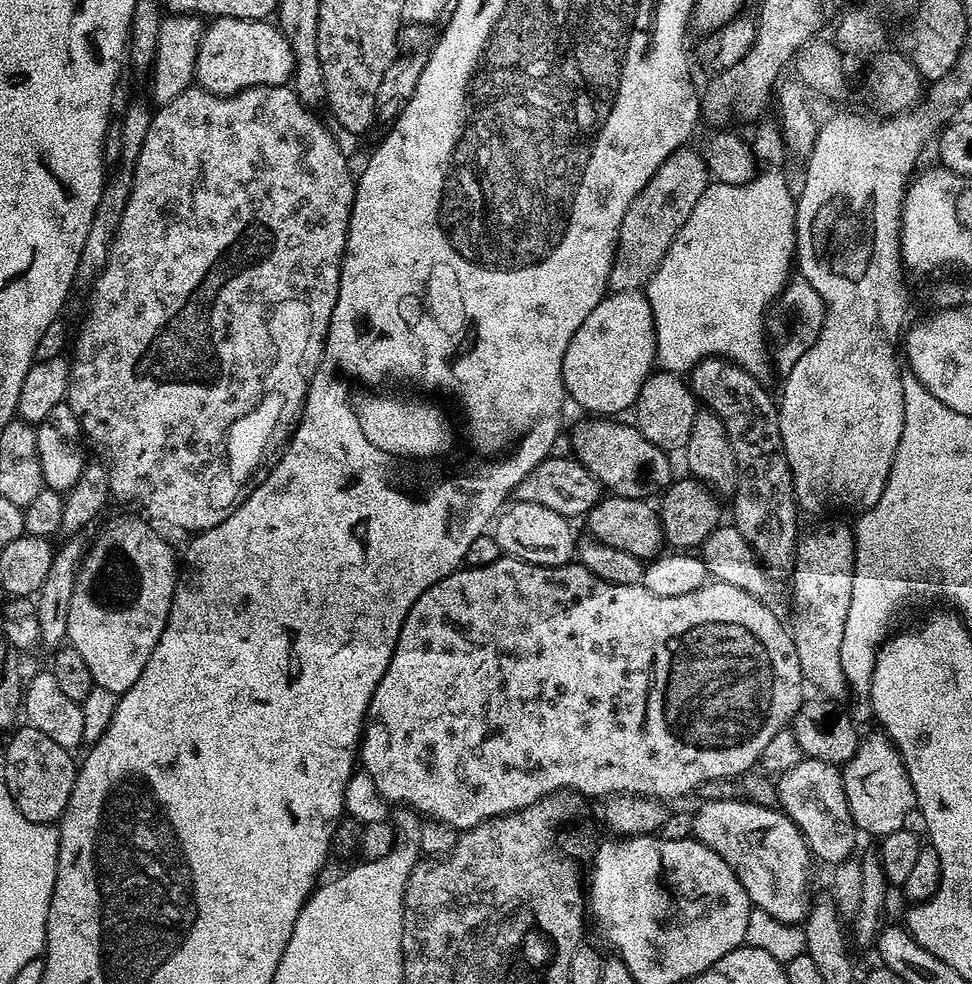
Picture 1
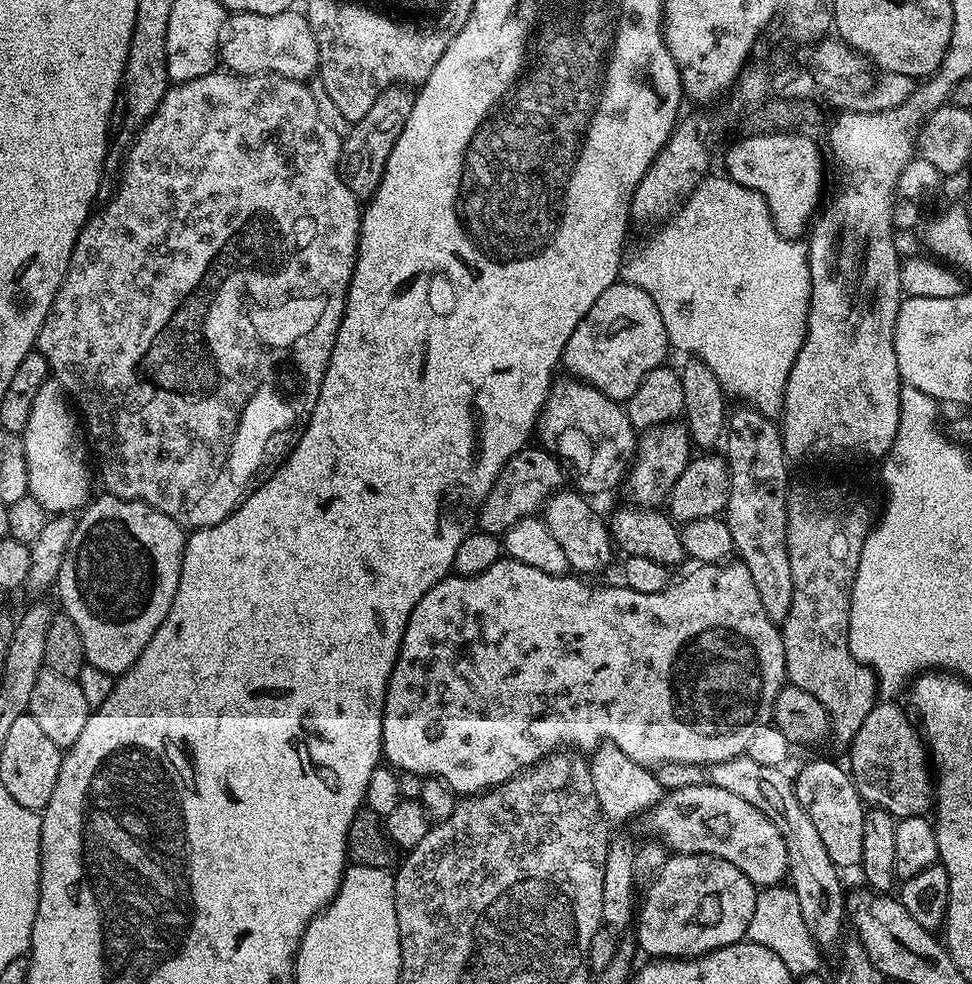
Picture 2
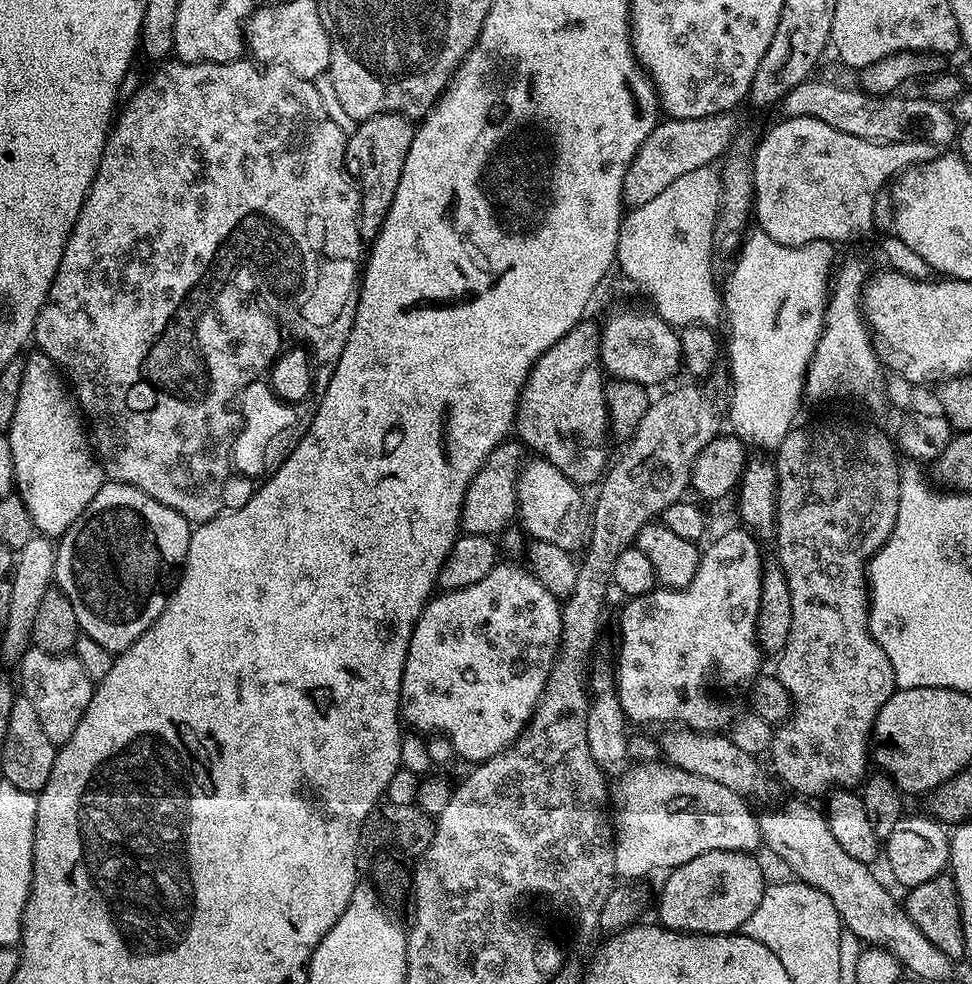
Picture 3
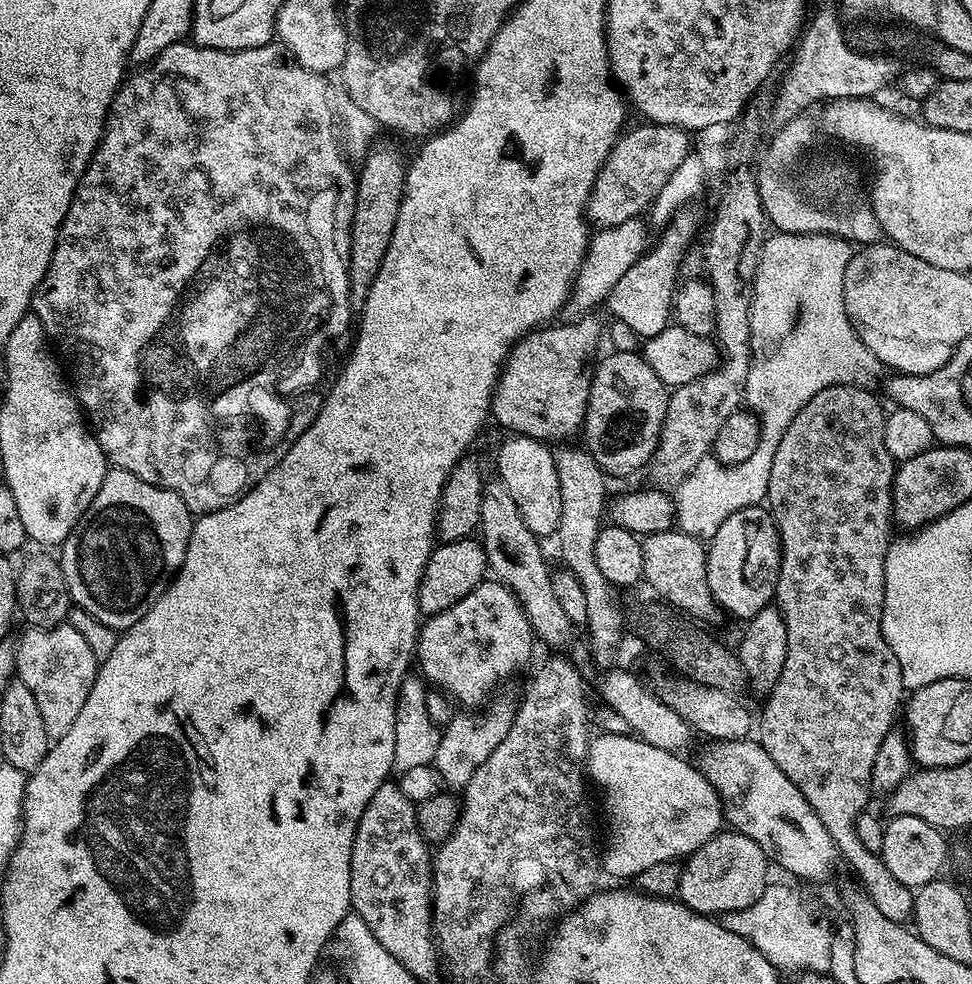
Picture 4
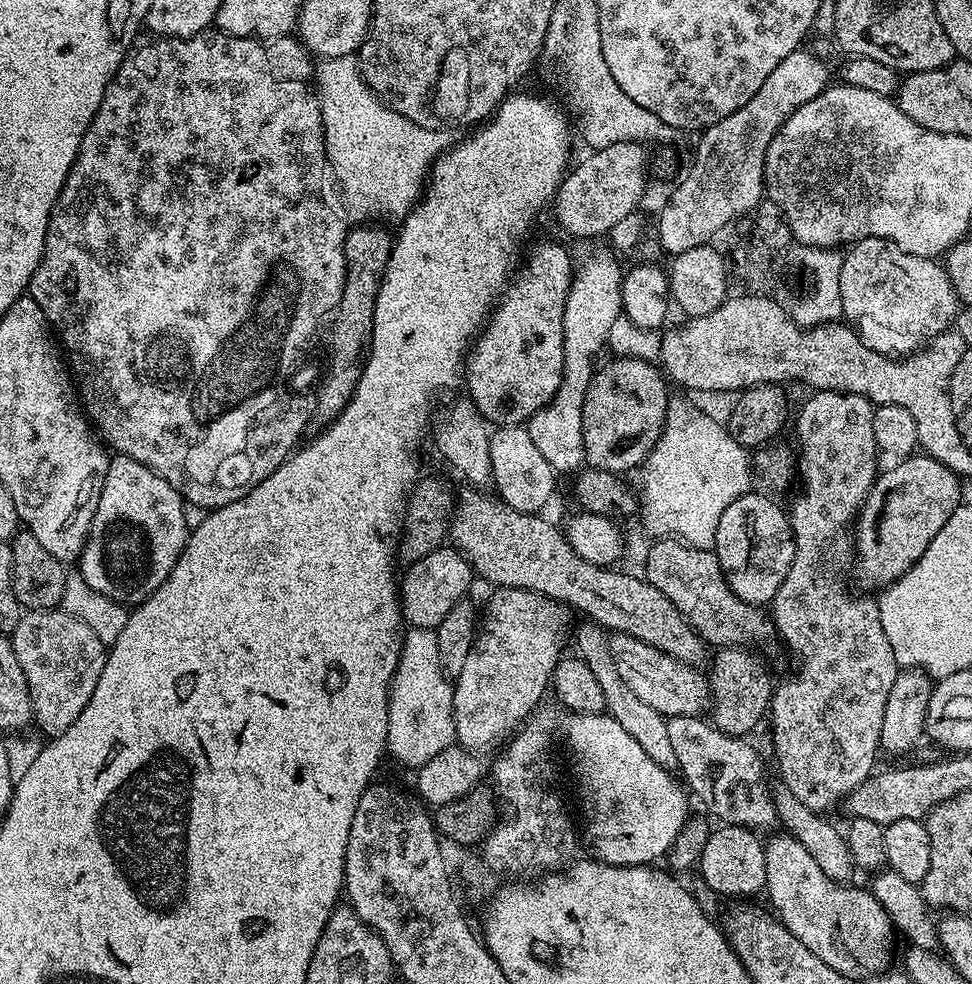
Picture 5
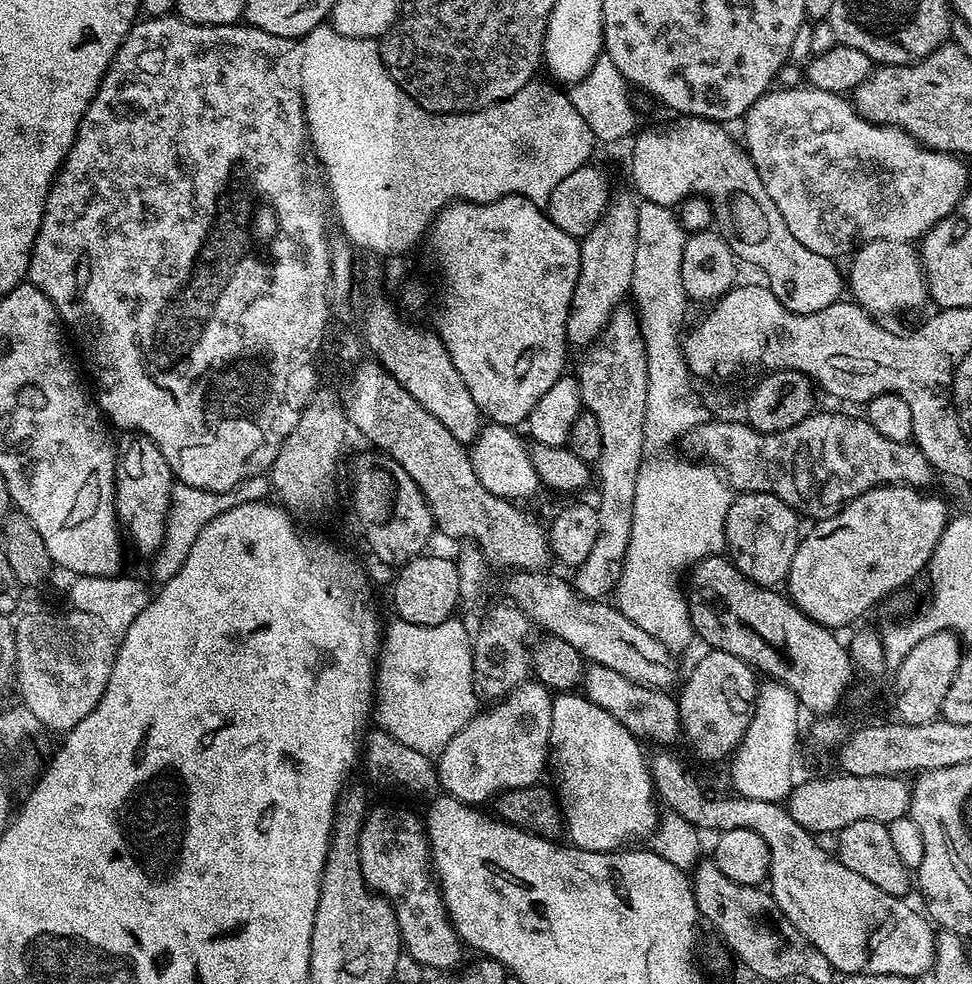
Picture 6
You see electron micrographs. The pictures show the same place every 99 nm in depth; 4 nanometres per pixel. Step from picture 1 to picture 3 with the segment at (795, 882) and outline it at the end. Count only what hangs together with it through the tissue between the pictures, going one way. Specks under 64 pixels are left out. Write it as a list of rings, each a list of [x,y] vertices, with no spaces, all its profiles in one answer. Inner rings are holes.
[[[667,762],[633,763],[620,775],[622,776],[616,784],[614,782],[610,788],[610,819],[614,833],[612,849],[617,877],[636,882],[639,881],[639,876],[648,876],[659,868],[677,868],[690,862],[690,858],[698,858],[698,854],[710,850],[755,853],[756,847],[761,847],[762,837],[757,813],[752,813],[748,809],[749,801],[734,794],[734,790],[726,790],[726,786],[710,782],[710,778],[690,774]]]

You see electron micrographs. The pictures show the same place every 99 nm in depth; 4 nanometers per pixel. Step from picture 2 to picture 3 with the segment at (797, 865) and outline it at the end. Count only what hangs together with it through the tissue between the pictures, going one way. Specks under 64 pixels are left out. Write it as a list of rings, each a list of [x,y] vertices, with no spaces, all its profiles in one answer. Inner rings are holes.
[[[672,726],[658,736],[658,743],[663,759],[676,768],[686,770],[690,774],[698,774],[702,778],[710,778],[710,782],[718,782],[726,786],[726,790],[734,790],[734,794],[755,802],[759,796],[768,796],[772,792],[773,777],[769,769],[759,763],[757,757],[746,754],[742,746],[732,741],[731,735],[714,732],[694,732],[683,726]]]

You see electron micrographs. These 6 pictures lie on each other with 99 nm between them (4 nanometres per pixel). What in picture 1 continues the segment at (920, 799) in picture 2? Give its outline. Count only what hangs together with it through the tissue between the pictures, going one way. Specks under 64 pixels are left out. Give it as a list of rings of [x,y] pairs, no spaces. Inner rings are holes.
[[[883,734],[865,735],[861,739],[856,756],[842,768],[846,802],[861,833],[869,832],[875,838],[894,834],[909,822],[908,815],[917,811],[914,786],[910,784],[908,771],[895,744]]]

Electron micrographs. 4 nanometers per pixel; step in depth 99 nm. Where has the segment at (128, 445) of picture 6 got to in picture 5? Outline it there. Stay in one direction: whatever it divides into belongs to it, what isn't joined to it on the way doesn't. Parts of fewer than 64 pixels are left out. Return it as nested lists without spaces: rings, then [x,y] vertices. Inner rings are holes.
[[[113,455],[108,461],[102,494],[90,522],[88,537],[84,539],[84,548],[78,557],[78,574],[86,582],[86,586],[125,606],[135,606],[142,603],[147,596],[152,596],[154,590],[158,590],[158,586],[166,582],[170,570],[174,570],[188,541],[190,527],[185,509],[184,497],[174,486],[170,486],[170,482],[166,482],[166,478],[144,464],[139,464],[134,458]]]

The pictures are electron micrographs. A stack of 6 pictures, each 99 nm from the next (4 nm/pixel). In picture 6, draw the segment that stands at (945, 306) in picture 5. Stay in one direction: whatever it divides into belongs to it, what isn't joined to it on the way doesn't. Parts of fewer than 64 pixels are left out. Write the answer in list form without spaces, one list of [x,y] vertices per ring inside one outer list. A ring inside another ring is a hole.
[[[875,239],[860,246],[851,257],[848,288],[853,301],[872,316],[914,310],[927,303],[927,284],[919,251],[913,243],[898,239]]]

